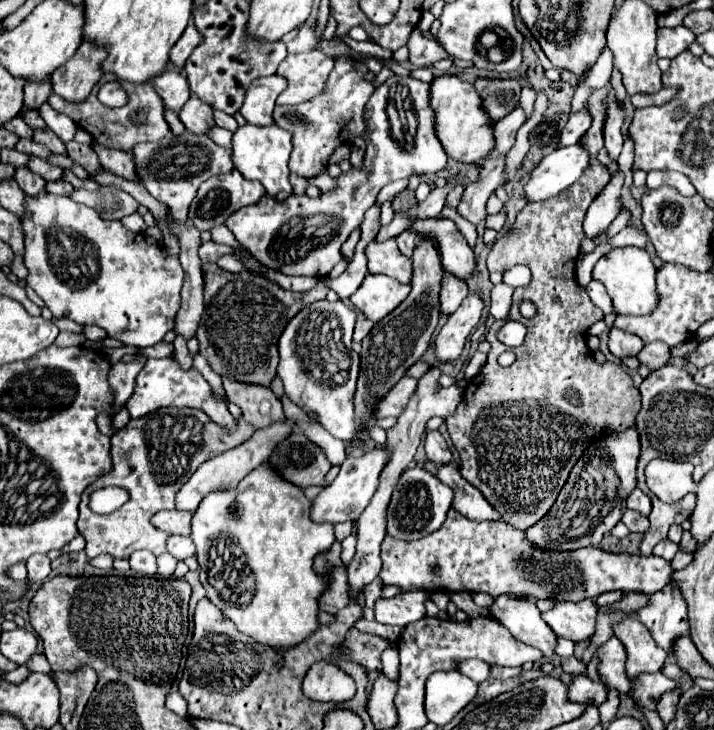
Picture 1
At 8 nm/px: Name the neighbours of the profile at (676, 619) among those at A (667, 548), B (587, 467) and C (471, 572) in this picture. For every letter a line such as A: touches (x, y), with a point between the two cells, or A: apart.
A: apart
B: apart
C: touches (660, 589)

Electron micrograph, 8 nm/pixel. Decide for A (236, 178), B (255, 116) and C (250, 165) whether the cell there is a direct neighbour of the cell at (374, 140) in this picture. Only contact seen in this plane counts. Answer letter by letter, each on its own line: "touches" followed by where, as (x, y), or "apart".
A: touches (242, 207)
B: apart
C: touches (278, 199)

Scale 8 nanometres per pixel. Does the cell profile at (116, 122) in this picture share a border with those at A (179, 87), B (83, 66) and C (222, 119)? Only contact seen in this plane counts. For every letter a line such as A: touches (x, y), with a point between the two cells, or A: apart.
A: touches (158, 94)
B: touches (75, 101)
C: apart

